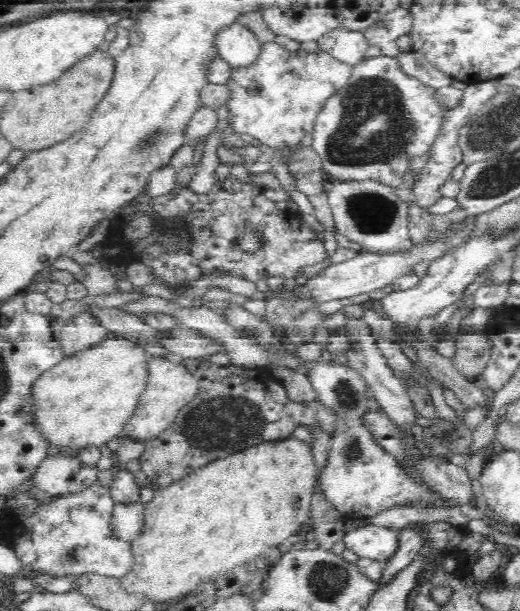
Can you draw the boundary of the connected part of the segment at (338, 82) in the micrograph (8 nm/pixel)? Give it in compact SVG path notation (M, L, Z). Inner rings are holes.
M274 42L263 44L262 54L257 64L252 68L238 68L235 70L228 87L232 89L232 96L228 100L229 116L225 124L235 130L235 138L239 135L250 135L262 143L276 149L281 154L290 146L299 146L306 134L314 132L318 116L324 110L326 103L349 82L353 65L336 60L329 52L322 50L305 52L299 50L290 52Z

